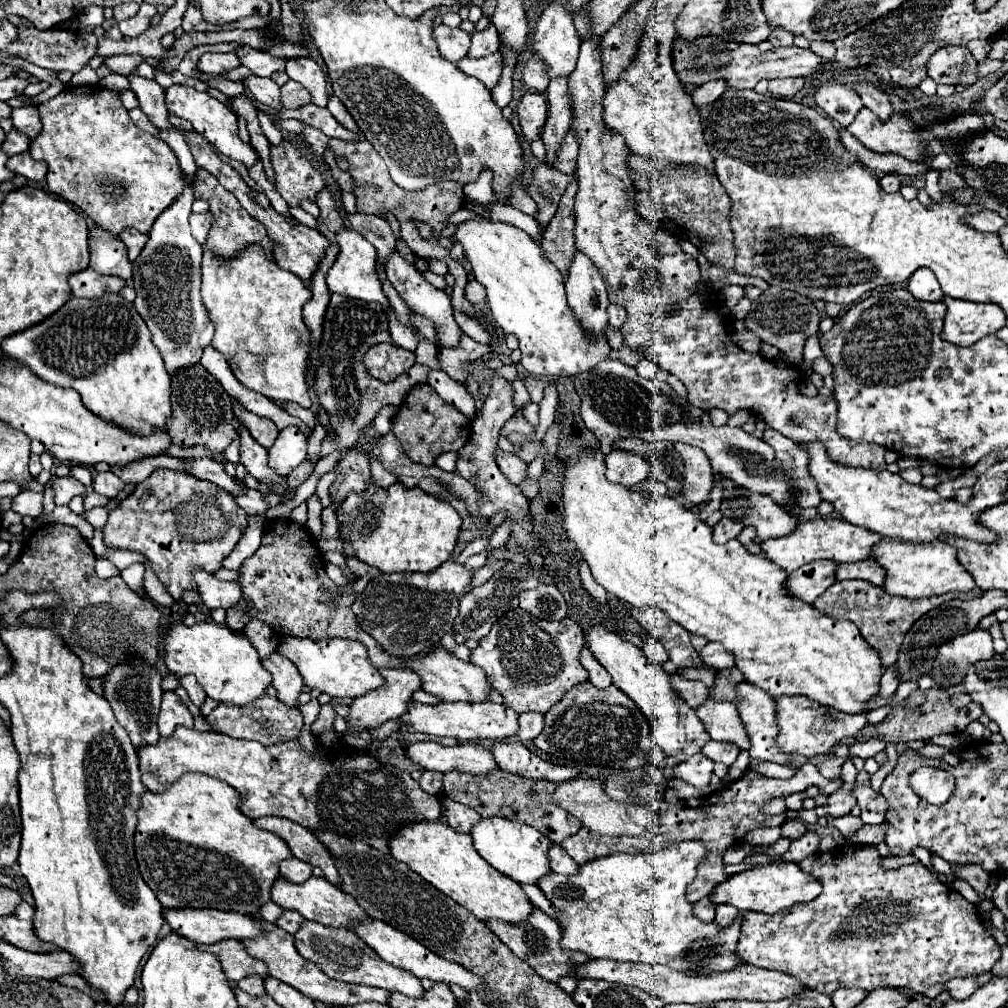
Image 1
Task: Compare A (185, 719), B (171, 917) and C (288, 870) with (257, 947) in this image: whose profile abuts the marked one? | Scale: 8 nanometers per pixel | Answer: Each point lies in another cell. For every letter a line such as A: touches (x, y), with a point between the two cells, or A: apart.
A: apart
B: touches (252, 938)
C: apart

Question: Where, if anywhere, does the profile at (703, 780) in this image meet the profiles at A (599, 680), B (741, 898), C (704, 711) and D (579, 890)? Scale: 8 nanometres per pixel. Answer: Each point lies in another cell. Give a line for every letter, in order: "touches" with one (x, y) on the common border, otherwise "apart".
A: apart
B: apart
C: apart
D: apart

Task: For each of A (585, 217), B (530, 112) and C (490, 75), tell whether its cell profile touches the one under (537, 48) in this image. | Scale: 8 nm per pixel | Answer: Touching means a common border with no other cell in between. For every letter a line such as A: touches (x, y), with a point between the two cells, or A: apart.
A: touches (577, 59)
B: apart
C: apart

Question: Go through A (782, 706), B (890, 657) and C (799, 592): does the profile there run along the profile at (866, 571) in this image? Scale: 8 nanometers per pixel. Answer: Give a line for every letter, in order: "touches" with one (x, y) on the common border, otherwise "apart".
A: apart
B: touches (861, 580)
C: touches (835, 572)

